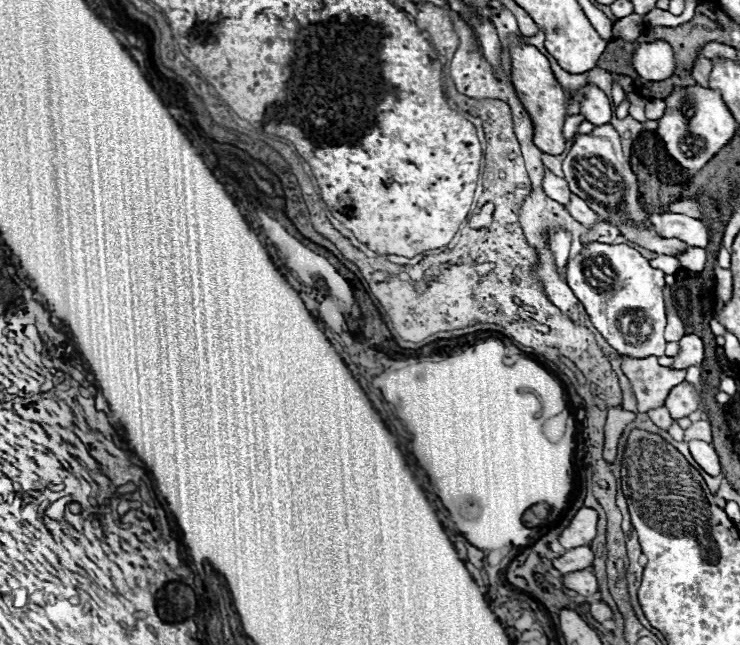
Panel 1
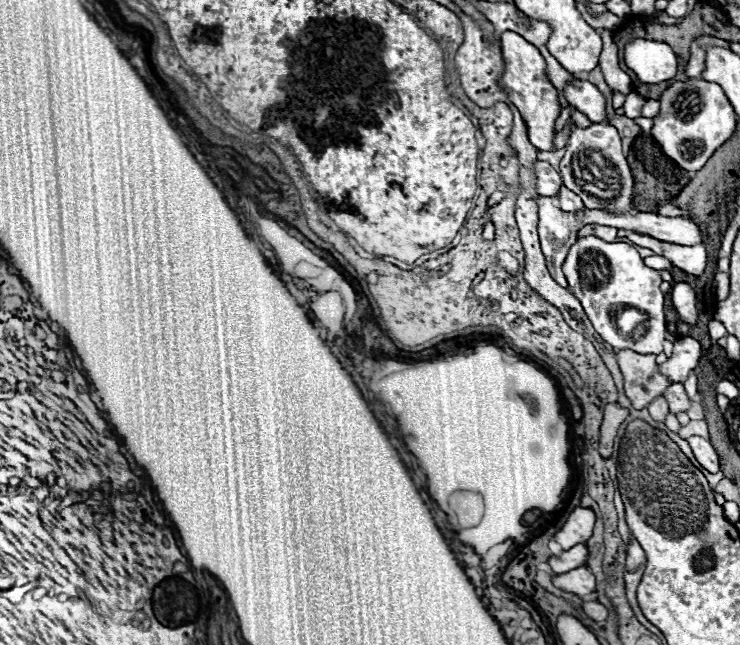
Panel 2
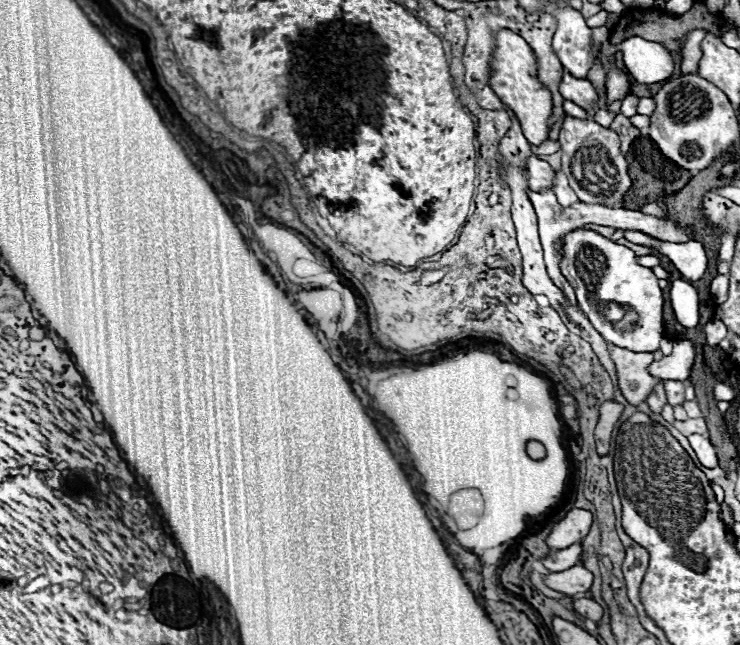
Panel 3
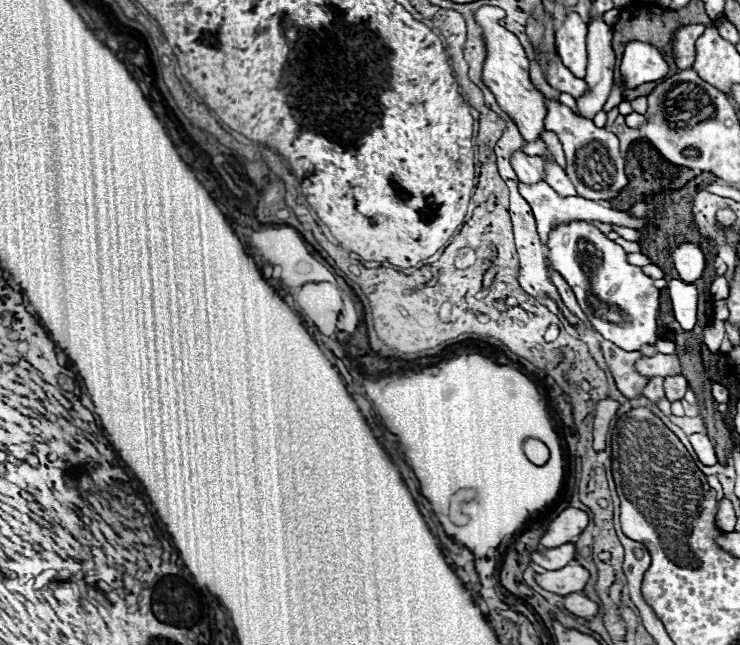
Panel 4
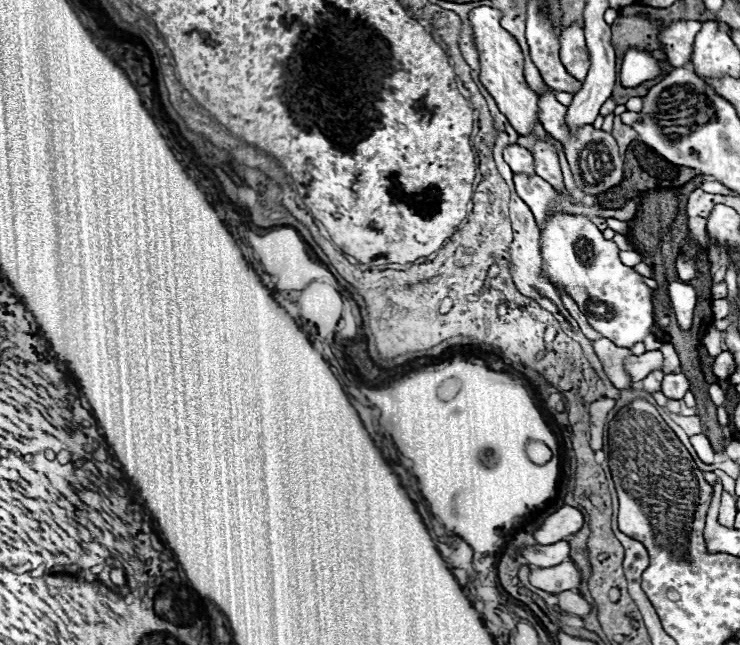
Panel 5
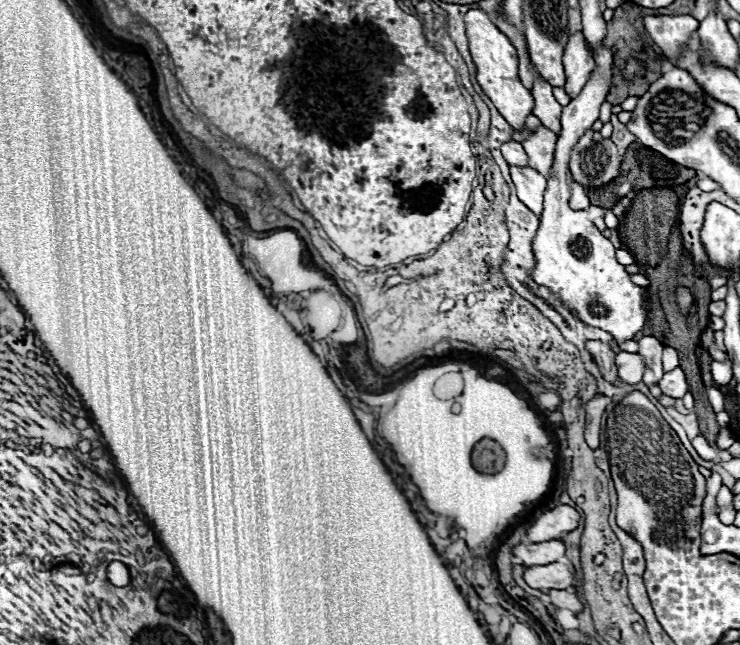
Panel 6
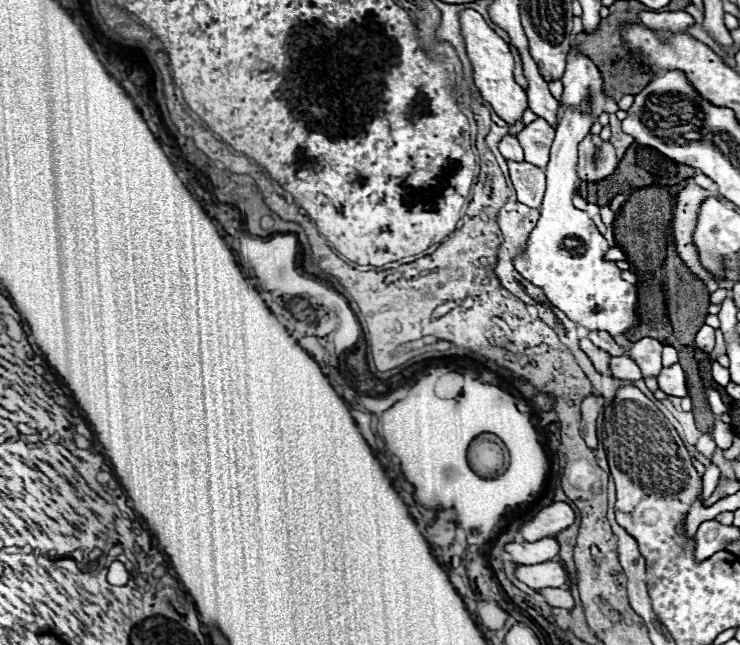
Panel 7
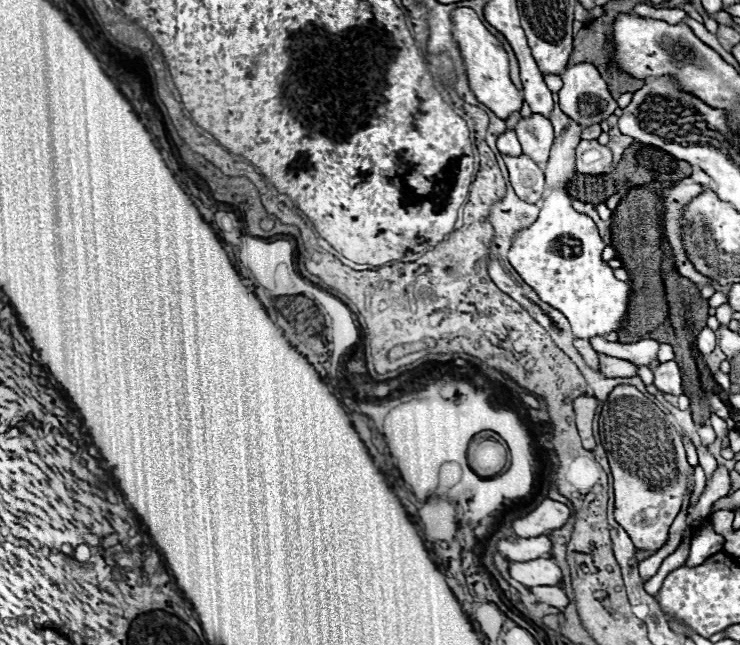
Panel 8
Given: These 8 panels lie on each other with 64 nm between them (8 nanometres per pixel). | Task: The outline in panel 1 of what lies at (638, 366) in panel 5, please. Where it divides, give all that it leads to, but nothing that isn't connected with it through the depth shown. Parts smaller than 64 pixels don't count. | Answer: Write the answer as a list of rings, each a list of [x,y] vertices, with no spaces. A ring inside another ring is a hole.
[[[686,334],[680,342],[678,342],[680,350],[674,356],[674,364],[670,366],[670,370],[686,370],[690,366],[700,366],[702,364],[702,356],[704,356],[704,346],[702,340],[694,334]]]

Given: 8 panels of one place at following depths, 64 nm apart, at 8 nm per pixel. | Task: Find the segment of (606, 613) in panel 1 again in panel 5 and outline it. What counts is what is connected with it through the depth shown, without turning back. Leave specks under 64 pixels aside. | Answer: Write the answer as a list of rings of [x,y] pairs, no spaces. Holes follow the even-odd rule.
[[[566,590],[554,594],[558,598],[558,606],[566,612],[572,612],[576,616],[586,616],[590,612],[590,604],[576,592],[576,590]]]

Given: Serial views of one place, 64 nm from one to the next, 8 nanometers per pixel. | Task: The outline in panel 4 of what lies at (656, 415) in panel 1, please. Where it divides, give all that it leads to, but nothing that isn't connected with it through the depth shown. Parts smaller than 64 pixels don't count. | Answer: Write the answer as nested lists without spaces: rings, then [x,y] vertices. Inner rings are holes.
[[[652,376],[644,388],[644,396],[650,398],[652,402],[658,402],[664,396],[664,388],[662,388],[662,378],[660,376]]]

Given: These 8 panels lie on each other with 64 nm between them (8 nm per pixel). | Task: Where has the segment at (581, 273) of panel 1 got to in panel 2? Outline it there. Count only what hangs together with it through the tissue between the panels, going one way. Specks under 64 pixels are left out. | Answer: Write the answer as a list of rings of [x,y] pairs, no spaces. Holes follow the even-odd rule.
[[[598,236],[576,238],[576,242],[568,250],[562,270],[566,274],[570,290],[582,302],[584,312],[588,314],[594,330],[614,350],[630,348],[638,354],[660,354],[662,352],[662,342],[666,334],[664,294],[660,290],[662,278],[656,270],[648,268],[642,262],[634,246],[624,244],[624,242],[604,242]],[[624,308],[638,308],[640,312],[646,314],[642,336],[634,338],[634,336],[624,336],[618,332],[614,324],[614,312],[624,310]]]

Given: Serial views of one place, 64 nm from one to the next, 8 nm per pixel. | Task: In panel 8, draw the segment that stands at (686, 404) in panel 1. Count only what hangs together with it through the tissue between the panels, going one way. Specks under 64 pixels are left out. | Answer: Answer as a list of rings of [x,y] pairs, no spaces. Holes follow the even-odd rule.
[[[674,360],[662,362],[654,370],[654,386],[658,390],[662,390],[664,394],[674,394],[674,396],[682,394],[682,376],[680,376],[680,368]]]

